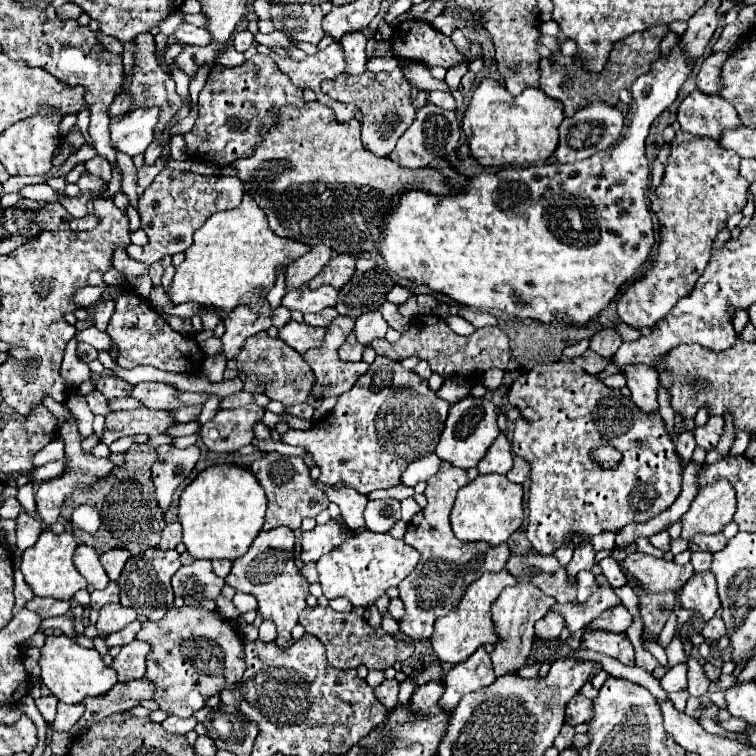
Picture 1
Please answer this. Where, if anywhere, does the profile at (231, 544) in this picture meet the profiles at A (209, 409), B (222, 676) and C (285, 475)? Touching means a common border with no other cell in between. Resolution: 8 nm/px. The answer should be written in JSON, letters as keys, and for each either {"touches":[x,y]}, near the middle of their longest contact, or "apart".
{"A":"apart","B":"apart","C":{"touches":[265,494]}}

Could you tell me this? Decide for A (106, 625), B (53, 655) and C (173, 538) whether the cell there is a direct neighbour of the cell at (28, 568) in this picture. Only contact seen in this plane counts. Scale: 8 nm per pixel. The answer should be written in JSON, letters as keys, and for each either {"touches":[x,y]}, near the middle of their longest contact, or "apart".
{"A":"apart","B":"apart","C":"apart"}

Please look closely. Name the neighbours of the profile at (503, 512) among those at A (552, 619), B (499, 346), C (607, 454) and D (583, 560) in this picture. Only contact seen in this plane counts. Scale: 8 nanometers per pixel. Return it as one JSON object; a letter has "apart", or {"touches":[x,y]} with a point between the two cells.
{"A":"apart","B":"apart","C":"apart","D":"apart"}

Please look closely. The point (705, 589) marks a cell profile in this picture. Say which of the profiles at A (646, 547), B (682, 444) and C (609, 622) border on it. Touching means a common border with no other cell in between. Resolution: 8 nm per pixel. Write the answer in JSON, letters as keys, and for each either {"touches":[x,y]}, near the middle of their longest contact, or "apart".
{"A":"apart","B":"apart","C":"apart"}

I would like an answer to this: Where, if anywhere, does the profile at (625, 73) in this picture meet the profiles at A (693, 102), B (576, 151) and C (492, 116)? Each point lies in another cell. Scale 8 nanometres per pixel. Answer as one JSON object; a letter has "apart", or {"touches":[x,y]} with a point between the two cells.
{"A":"apart","B":{"touches":[586,105]},"C":{"touches":[553,98]}}

